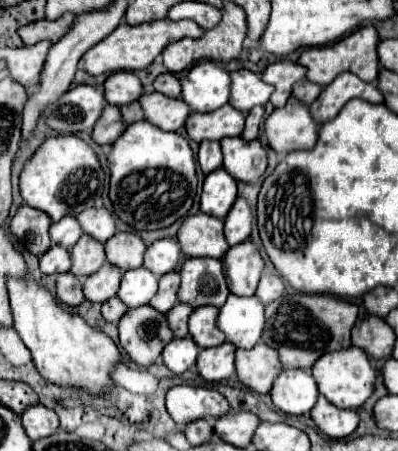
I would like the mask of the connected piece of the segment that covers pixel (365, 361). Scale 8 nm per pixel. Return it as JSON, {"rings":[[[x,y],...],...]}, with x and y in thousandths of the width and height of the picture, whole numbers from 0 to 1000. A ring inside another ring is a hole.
{"rings":[[[872,772],[852,780],[822,780],[822,789],[807,789],[786,807],[786,838],[796,847],[802,869],[847,905],[887,905],[897,909],[937,869],[937,847],[947,838],[947,825],[937,820],[927,789],[907,772]]]}

